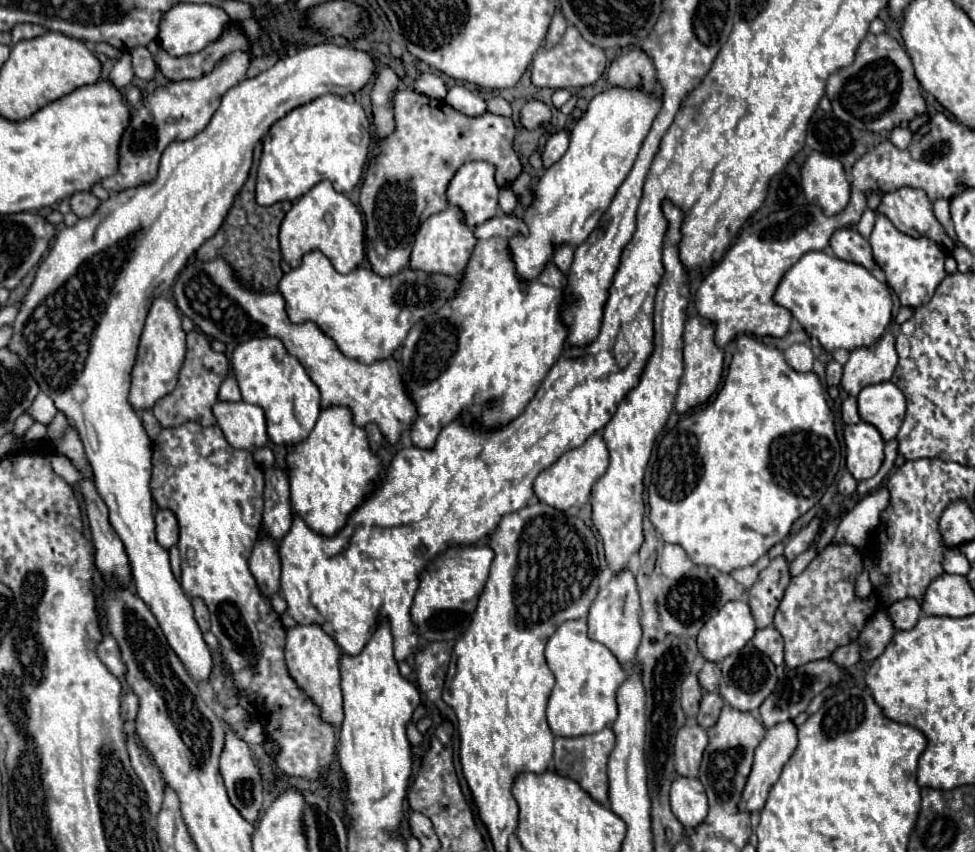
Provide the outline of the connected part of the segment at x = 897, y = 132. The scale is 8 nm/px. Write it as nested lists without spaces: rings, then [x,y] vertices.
[[[895,128],[893,134],[891,134],[891,142],[897,146],[897,148],[907,148],[909,146],[909,140],[911,140],[911,130],[903,130],[903,128]]]

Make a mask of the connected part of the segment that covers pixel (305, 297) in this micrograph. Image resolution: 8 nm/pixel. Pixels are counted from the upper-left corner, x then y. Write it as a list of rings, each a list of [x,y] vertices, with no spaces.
[[[313,250],[303,256],[301,264],[297,268],[291,268],[287,274],[283,274],[279,292],[285,298],[285,310],[291,322],[303,324],[303,322],[315,322],[329,338],[335,340],[337,348],[349,358],[361,360],[363,364],[373,364],[377,360],[389,358],[405,340],[411,326],[415,326],[423,316],[437,312],[453,294],[459,282],[459,276],[443,276],[443,274],[425,274],[421,270],[403,268],[397,276],[377,276],[373,270],[355,268],[351,274],[339,274],[329,258],[321,254],[319,250]]]

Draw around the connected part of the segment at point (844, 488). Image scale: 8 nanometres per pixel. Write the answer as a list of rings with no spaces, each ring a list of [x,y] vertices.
[[[845,472],[845,474],[841,476],[841,480],[837,482],[837,494],[841,494],[841,496],[853,494],[855,488],[857,488],[857,480],[855,480],[849,472]]]

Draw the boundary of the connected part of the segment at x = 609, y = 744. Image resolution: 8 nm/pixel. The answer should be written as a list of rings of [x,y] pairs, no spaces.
[[[609,726],[603,728],[601,732],[595,732],[595,734],[585,734],[585,736],[575,736],[575,738],[555,738],[553,766],[555,766],[557,774],[575,780],[585,792],[591,794],[591,798],[605,804],[607,792],[609,792],[607,758],[613,750],[613,744],[615,744],[615,736]]]

